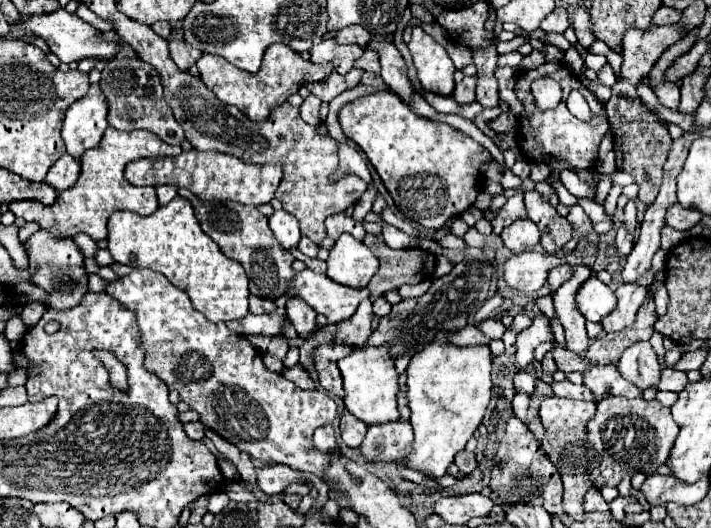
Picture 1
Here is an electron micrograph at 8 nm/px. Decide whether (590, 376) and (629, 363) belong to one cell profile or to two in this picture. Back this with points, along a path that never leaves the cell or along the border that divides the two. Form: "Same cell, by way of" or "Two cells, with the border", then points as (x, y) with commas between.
Two cells, with the border (617, 365), (620, 374), (623, 376), (623, 379), (629, 380), (632, 384), (635, 384), (635, 387), (638, 387), (640, 388), (640, 390), (643, 391)

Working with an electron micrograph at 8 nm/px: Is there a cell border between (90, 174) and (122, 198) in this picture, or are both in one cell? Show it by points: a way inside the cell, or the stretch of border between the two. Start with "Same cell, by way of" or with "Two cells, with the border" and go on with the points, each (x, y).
Same cell, by way of (109, 181)

